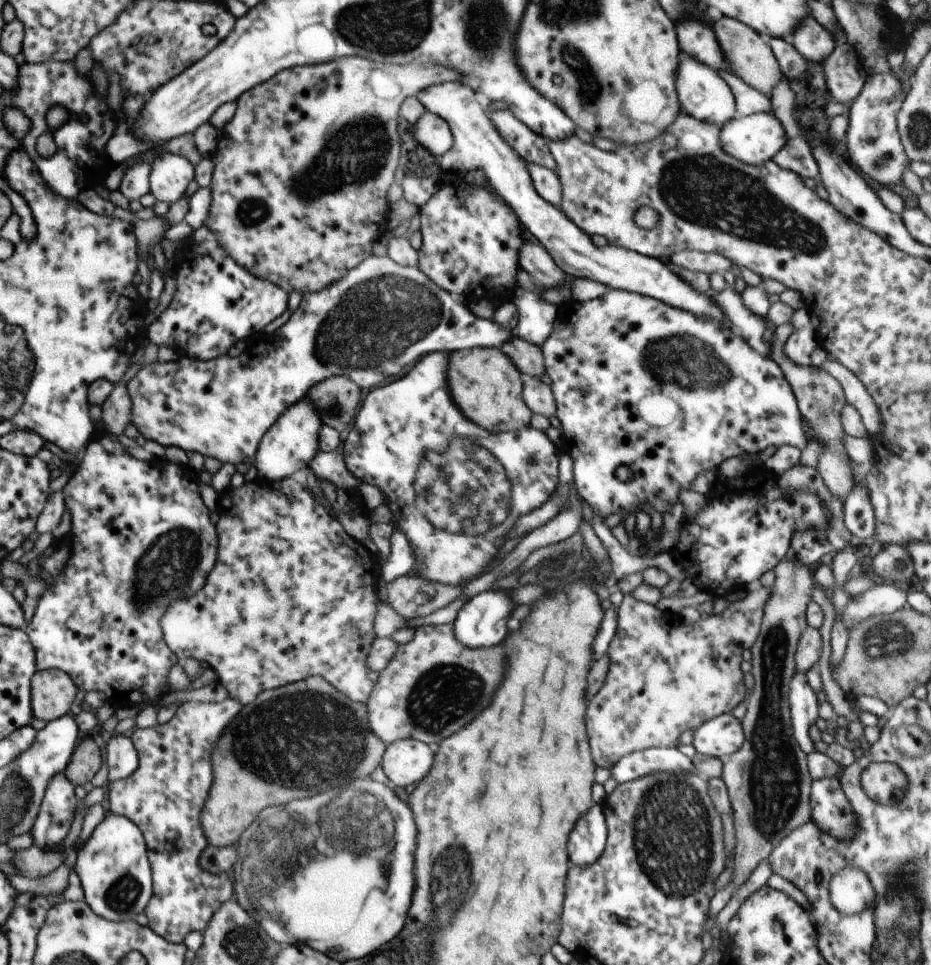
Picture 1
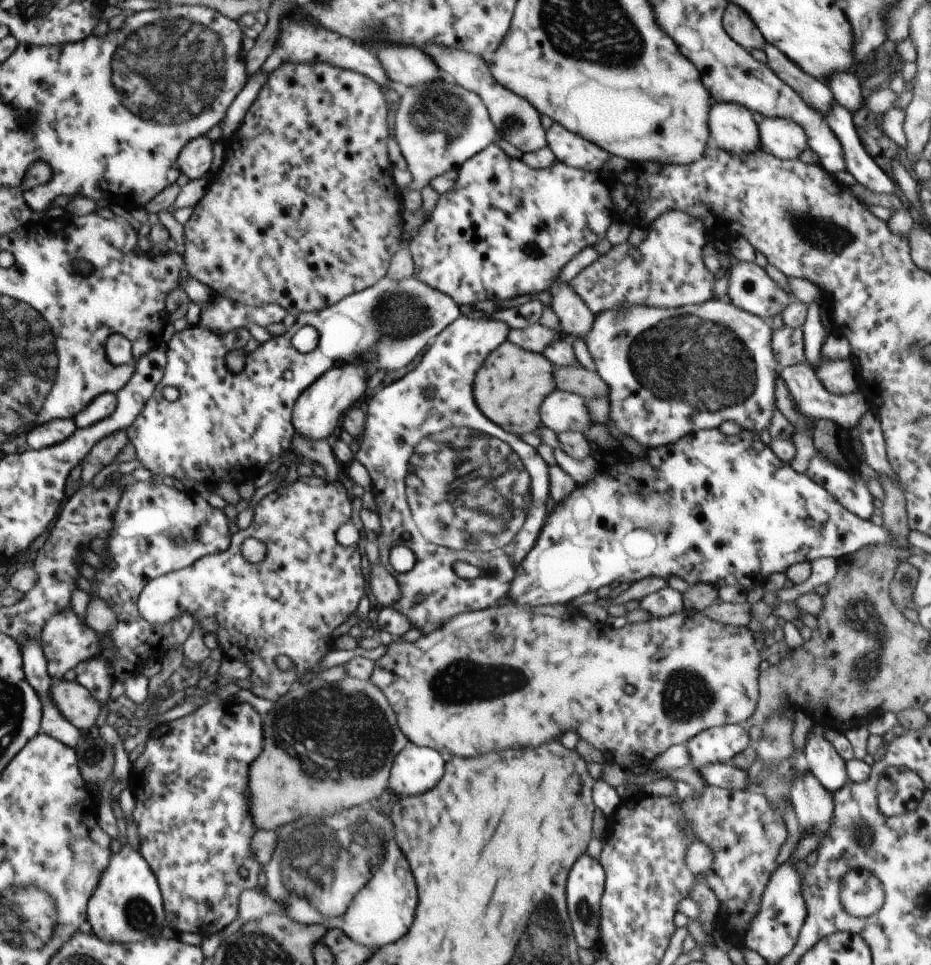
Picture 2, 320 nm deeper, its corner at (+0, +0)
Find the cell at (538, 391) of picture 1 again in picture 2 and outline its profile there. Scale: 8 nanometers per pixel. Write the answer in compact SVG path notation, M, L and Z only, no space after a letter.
M552 390L539 409L541 425L552 430L557 436L561 433L574 431L584 435L594 424L588 416L586 400L578 394Z

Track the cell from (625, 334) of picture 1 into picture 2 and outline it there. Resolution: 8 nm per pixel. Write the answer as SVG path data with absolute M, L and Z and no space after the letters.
M727 298L708 300L703 304L687 305L680 308L655 308L647 305L621 305L619 308L612 308L600 312L592 320L592 330L584 338L588 351L596 366L594 372L604 380L608 386L608 397L610 404L610 422L607 428L610 435L621 441L624 436L638 440L646 448L656 448L664 444L672 444L680 440L684 434L696 432L696 430L716 429L726 421L737 423L742 431L761 434L765 429L770 428L774 411L776 410L776 378L779 377L781 369L779 362L775 360L775 353L772 350L772 329L764 320L750 312L734 307Z

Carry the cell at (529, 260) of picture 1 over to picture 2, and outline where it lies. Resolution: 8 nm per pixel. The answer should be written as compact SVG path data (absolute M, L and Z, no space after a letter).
M554 280L554 284L548 288L552 297L550 308L560 319L561 329L569 335L570 339L584 339L592 330L594 314L584 304L584 300L578 296L570 284Z

